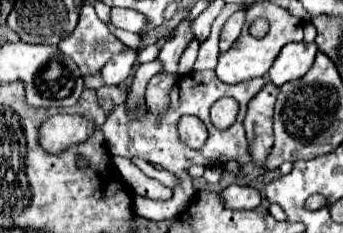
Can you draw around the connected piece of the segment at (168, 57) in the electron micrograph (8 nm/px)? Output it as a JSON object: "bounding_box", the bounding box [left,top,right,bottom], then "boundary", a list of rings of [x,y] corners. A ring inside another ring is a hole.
{"bounding_box":[158,21,194,75],"boundary":[[[182,21],[176,29],[176,35],[166,41],[166,45],[158,55],[158,61],[162,63],[162,73],[172,73],[172,75],[178,73],[178,59],[192,37],[194,35],[190,31],[190,21]]]}

